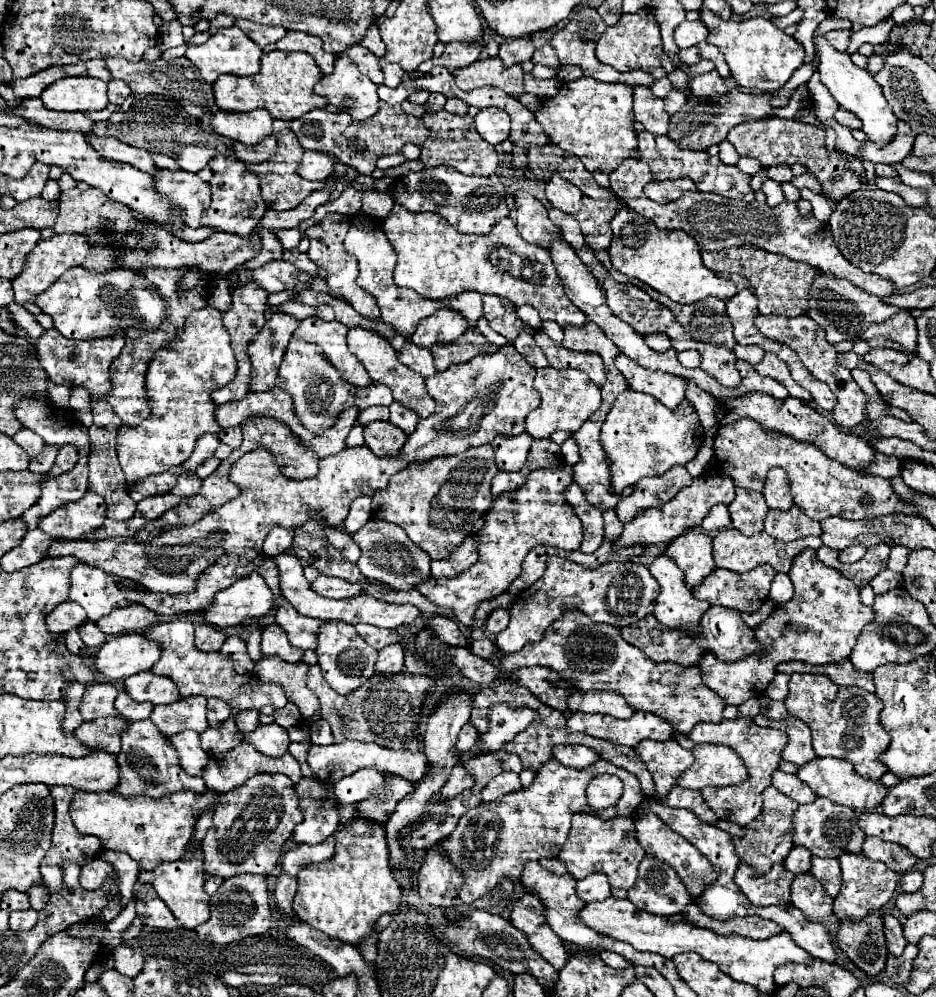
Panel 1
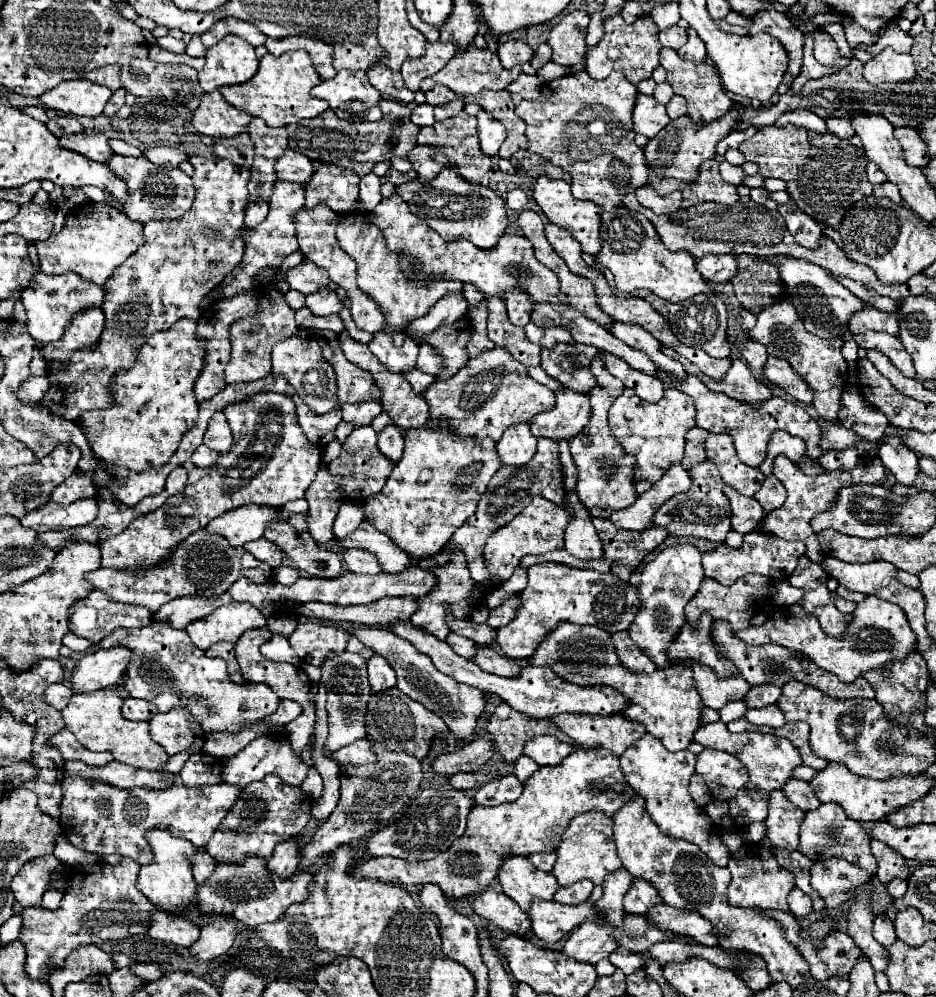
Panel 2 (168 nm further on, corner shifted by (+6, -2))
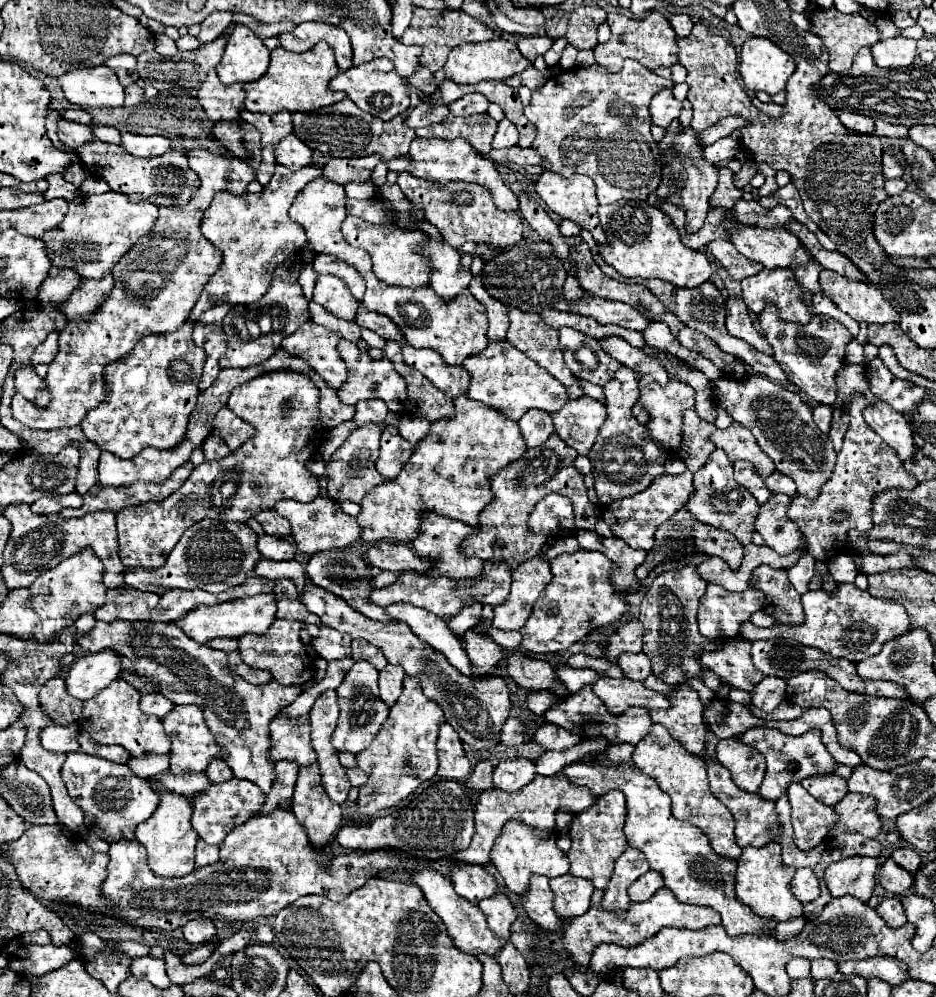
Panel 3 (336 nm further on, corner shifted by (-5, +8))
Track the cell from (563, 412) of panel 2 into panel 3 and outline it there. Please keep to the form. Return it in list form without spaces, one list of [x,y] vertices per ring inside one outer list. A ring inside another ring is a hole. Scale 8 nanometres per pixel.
[[[584,395],[578,399],[568,399],[568,403],[560,411],[550,413],[550,417],[554,421],[554,431],[560,435],[560,439],[566,445],[570,445],[572,449],[576,449],[578,455],[588,455],[588,451],[594,445],[594,439],[598,435],[598,429],[606,419],[606,407],[602,401]]]

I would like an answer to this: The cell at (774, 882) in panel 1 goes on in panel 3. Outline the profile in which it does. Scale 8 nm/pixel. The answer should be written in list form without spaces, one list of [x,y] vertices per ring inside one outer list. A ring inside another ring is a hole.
[[[778,843],[766,847],[744,847],[742,855],[738,857],[736,897],[752,907],[752,911],[760,917],[776,917],[778,921],[800,917],[804,913],[804,905],[792,893],[794,873],[796,869],[784,865],[782,847]]]

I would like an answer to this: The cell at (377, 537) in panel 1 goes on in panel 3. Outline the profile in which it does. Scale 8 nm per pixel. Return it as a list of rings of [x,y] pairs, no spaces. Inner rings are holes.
[[[316,497],[310,503],[300,503],[300,501],[280,501],[276,503],[276,513],[286,517],[292,523],[292,535],[298,545],[298,551],[302,553],[318,553],[318,551],[328,551],[328,549],[344,549],[352,545],[354,541],[360,539],[360,525],[356,523],[356,517],[346,515],[338,501],[326,499],[326,497]]]

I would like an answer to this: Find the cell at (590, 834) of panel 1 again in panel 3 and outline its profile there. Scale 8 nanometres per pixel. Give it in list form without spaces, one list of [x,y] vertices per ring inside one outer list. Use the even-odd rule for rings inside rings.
[[[608,791],[602,797],[596,799],[596,805],[586,809],[584,813],[576,815],[570,827],[570,839],[572,849],[568,853],[570,861],[570,875],[592,879],[596,889],[606,889],[616,859],[628,849],[626,837],[624,837],[624,821],[626,821],[626,803],[624,793],[620,791]]]

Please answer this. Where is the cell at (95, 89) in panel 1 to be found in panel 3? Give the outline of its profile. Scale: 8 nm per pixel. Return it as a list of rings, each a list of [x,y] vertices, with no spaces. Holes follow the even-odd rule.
[[[106,65],[74,69],[60,77],[66,99],[80,107],[122,107],[124,87]]]

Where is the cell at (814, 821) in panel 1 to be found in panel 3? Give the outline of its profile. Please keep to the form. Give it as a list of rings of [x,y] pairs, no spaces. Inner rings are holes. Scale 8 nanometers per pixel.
[[[848,793],[838,801],[832,811],[838,815],[838,821],[828,827],[828,837],[840,833],[860,833],[868,839],[878,839],[882,835],[882,821],[874,811],[874,799],[862,793]]]

